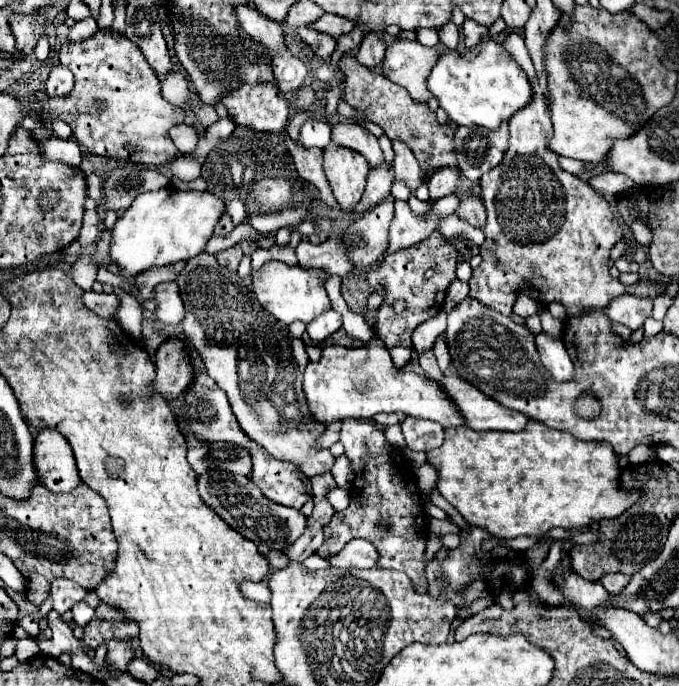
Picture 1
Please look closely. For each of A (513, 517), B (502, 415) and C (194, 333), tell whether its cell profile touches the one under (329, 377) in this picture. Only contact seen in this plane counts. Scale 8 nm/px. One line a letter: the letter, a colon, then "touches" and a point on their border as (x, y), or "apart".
A: touches (455, 427)
B: touches (454, 402)
C: touches (305, 399)

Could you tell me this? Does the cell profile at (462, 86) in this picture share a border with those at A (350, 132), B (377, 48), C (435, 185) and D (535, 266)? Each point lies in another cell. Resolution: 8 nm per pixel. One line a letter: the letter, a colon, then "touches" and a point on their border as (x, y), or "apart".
A: apart
B: apart
C: apart
D: touches (526, 77)

